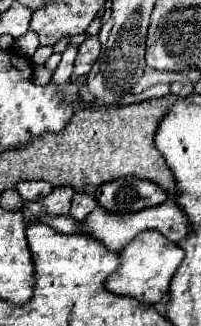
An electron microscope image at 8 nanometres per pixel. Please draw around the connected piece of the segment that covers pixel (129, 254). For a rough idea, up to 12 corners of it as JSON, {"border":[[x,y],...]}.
{"border":[[160,231],[136,235],[106,281],[158,303],[184,259]]}

